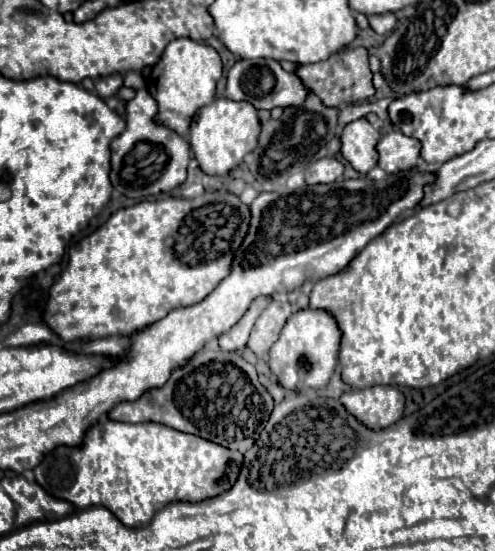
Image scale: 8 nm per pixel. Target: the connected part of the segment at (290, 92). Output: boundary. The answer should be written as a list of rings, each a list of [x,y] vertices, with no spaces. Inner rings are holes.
[[[257,58],[257,60],[239,60],[227,74],[227,98],[231,100],[247,100],[251,102],[257,110],[271,110],[275,106],[287,108],[287,106],[301,106],[309,90],[303,86],[303,82],[291,74],[285,72],[279,62],[267,60],[267,58]]]

